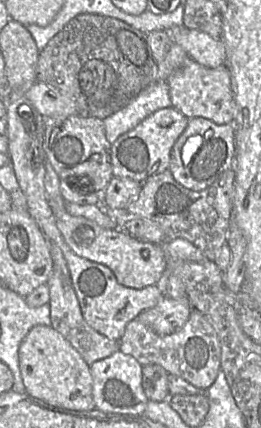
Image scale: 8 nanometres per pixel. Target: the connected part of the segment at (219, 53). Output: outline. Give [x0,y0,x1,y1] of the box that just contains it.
[169,26,226,68]

